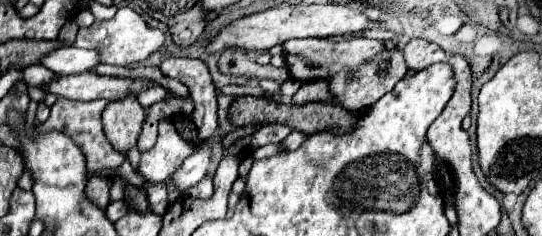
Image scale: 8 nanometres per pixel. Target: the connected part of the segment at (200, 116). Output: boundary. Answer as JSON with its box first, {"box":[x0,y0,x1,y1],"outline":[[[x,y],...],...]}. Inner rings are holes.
{"box":[159,58,217,140],"outline":[[[167,58],[159,68],[165,76],[177,78],[189,88],[195,102],[193,122],[199,130],[199,138],[209,140],[217,128],[217,92],[207,66],[193,58]]]}

